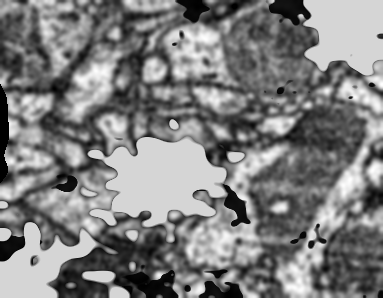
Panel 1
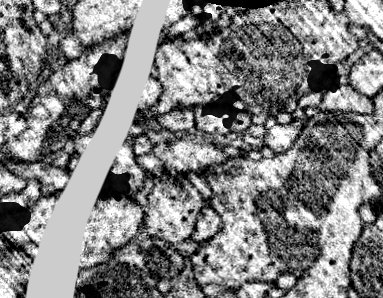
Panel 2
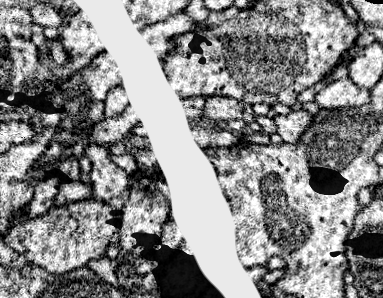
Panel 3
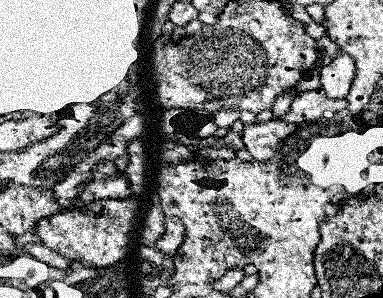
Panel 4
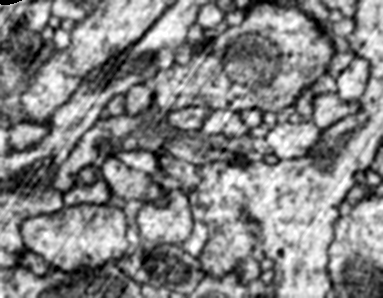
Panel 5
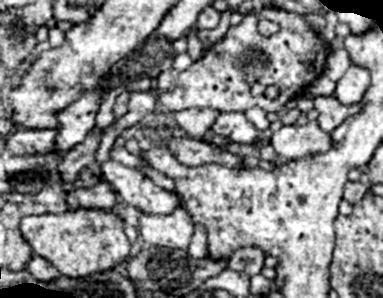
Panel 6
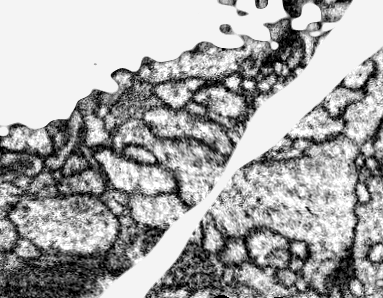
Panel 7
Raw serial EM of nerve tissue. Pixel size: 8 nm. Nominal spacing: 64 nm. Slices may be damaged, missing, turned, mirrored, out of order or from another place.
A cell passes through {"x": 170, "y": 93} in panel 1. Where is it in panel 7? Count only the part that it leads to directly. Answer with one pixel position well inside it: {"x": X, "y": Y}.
{"x": 177, "y": 93}

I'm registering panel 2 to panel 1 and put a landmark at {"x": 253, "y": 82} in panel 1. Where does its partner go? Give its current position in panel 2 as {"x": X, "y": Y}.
{"x": 247, "y": 95}

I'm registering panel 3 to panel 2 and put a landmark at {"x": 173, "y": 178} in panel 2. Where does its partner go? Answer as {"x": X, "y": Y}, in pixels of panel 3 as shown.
{"x": 145, "y": 181}

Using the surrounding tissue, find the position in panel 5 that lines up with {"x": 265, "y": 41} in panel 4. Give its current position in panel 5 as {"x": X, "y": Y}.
{"x": 287, "y": 40}

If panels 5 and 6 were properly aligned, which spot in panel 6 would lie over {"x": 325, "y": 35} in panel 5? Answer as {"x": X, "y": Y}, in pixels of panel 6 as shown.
{"x": 325, "y": 35}

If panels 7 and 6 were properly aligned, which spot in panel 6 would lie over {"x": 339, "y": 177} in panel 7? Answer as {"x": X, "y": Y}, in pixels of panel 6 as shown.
{"x": 325, "y": 189}

